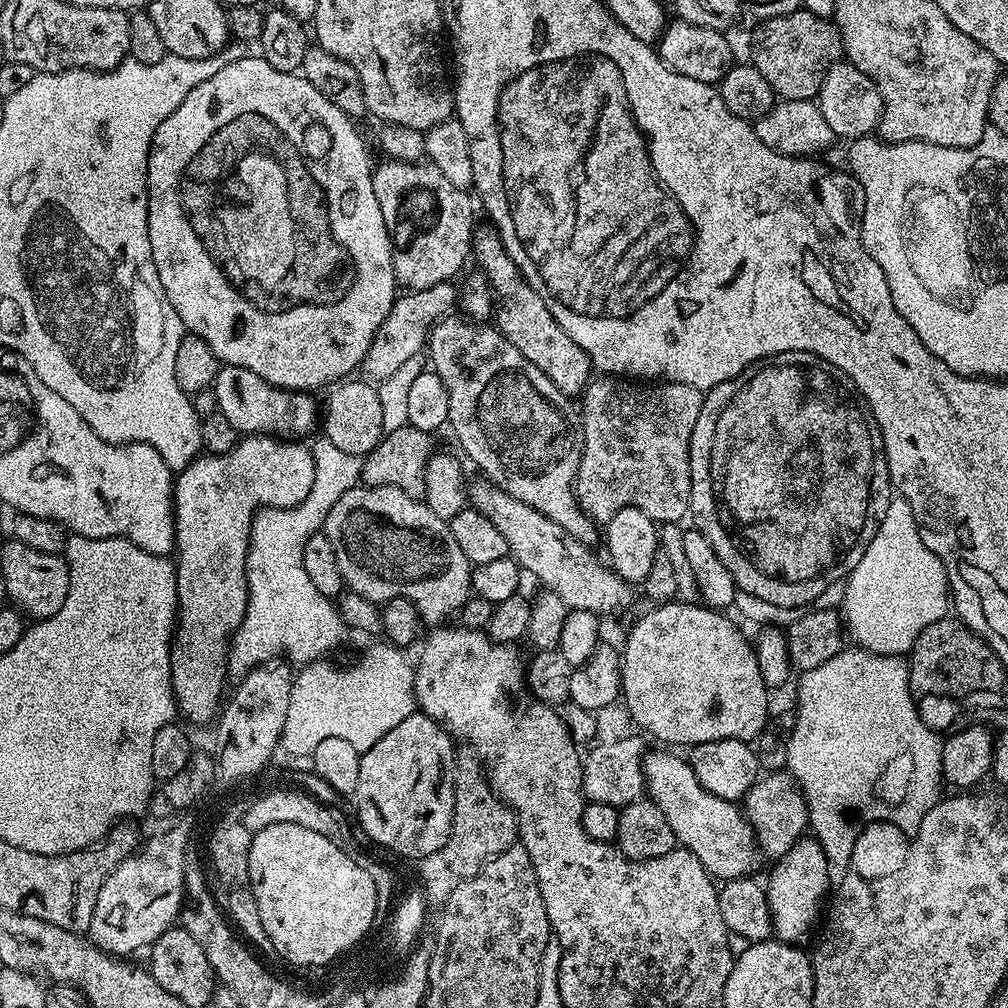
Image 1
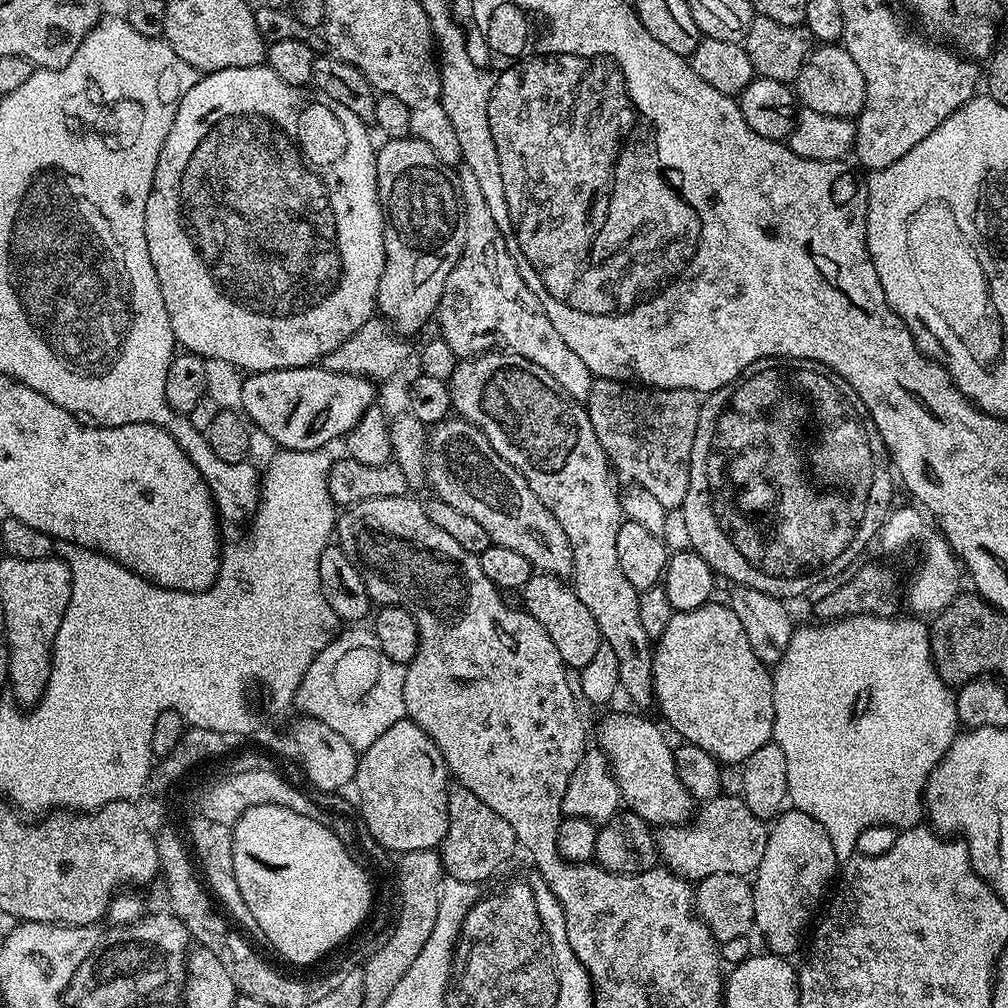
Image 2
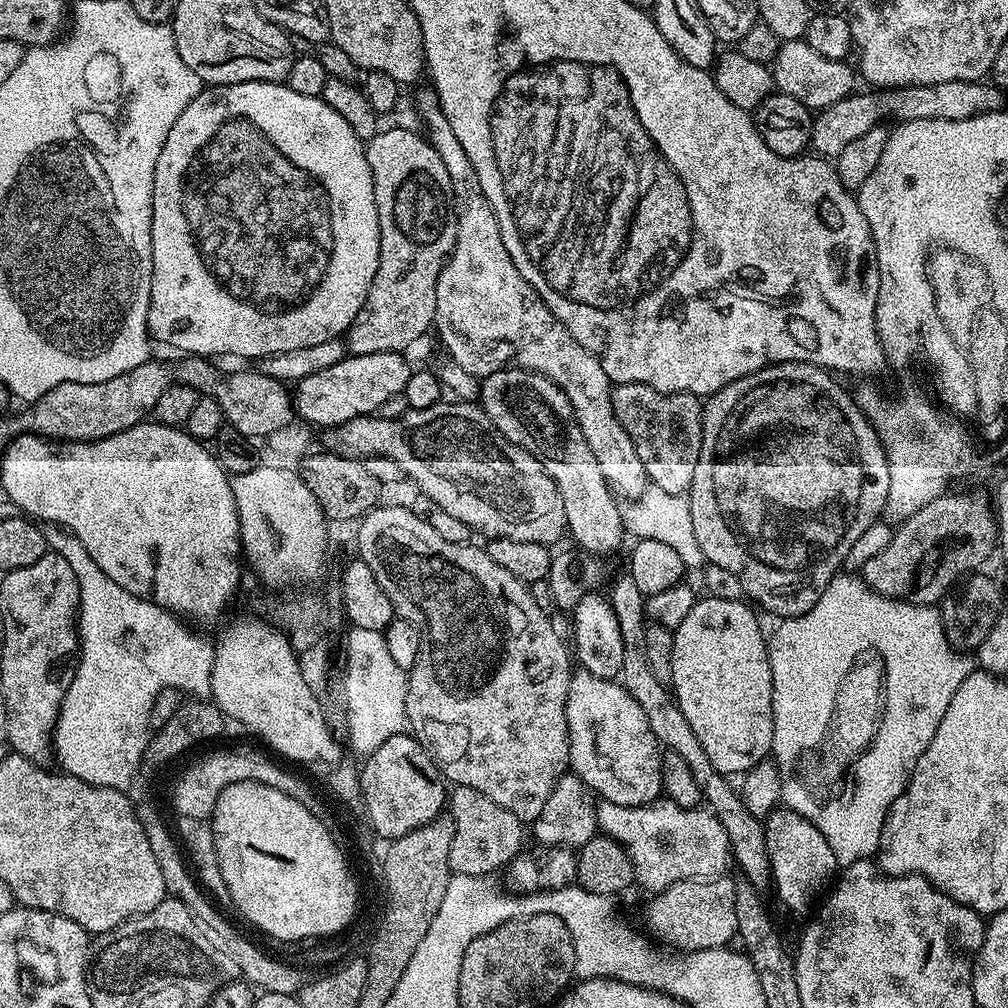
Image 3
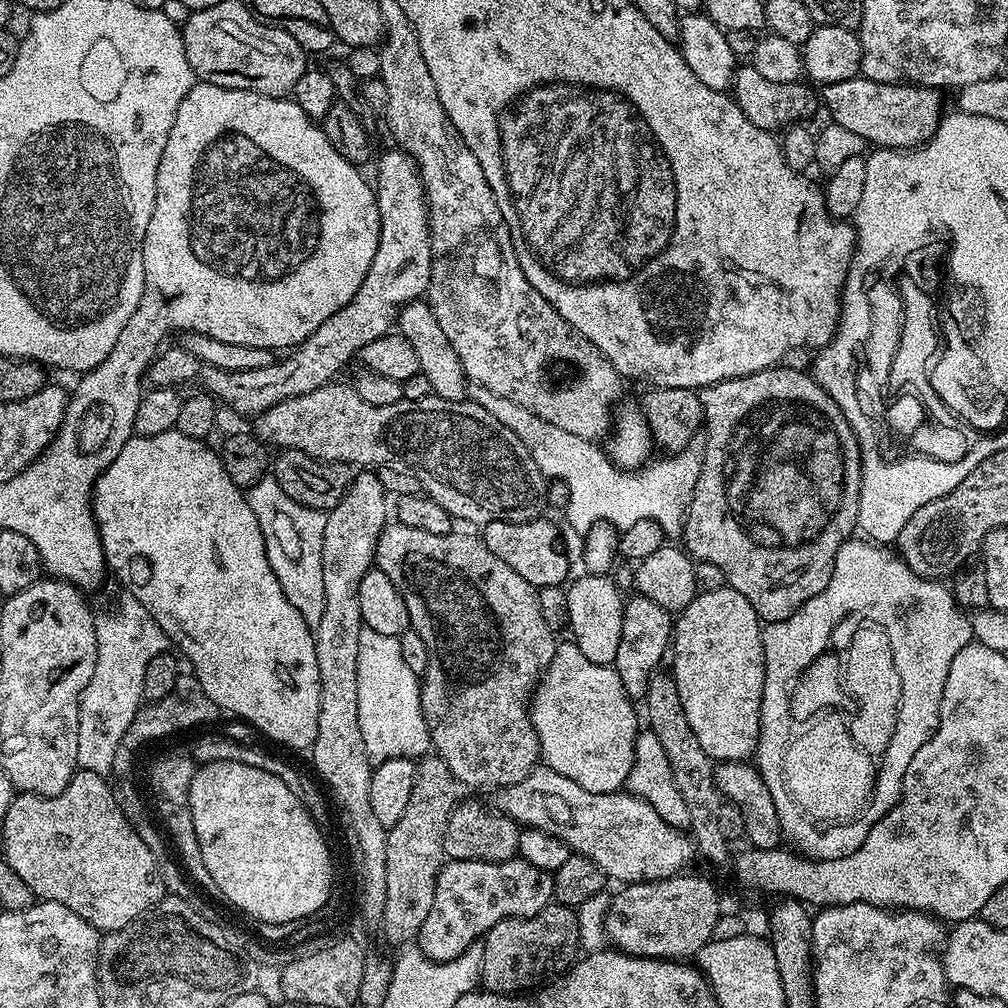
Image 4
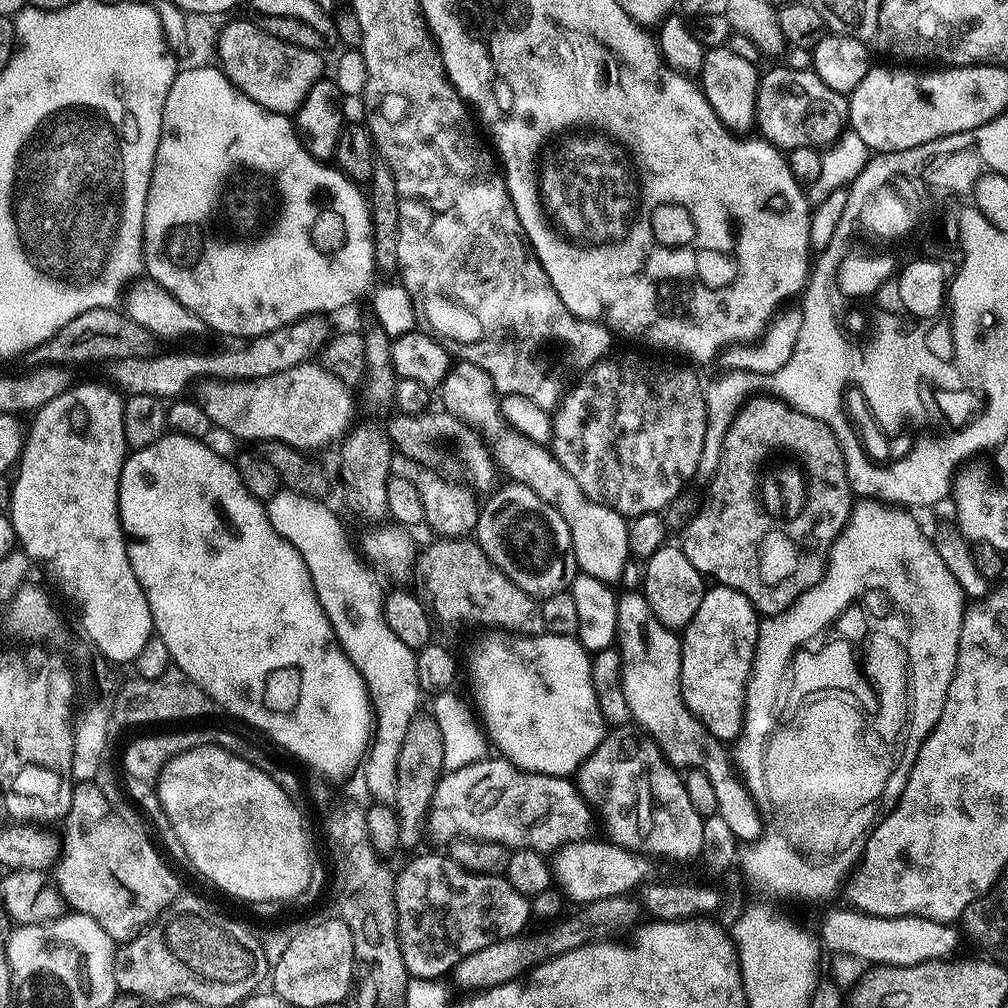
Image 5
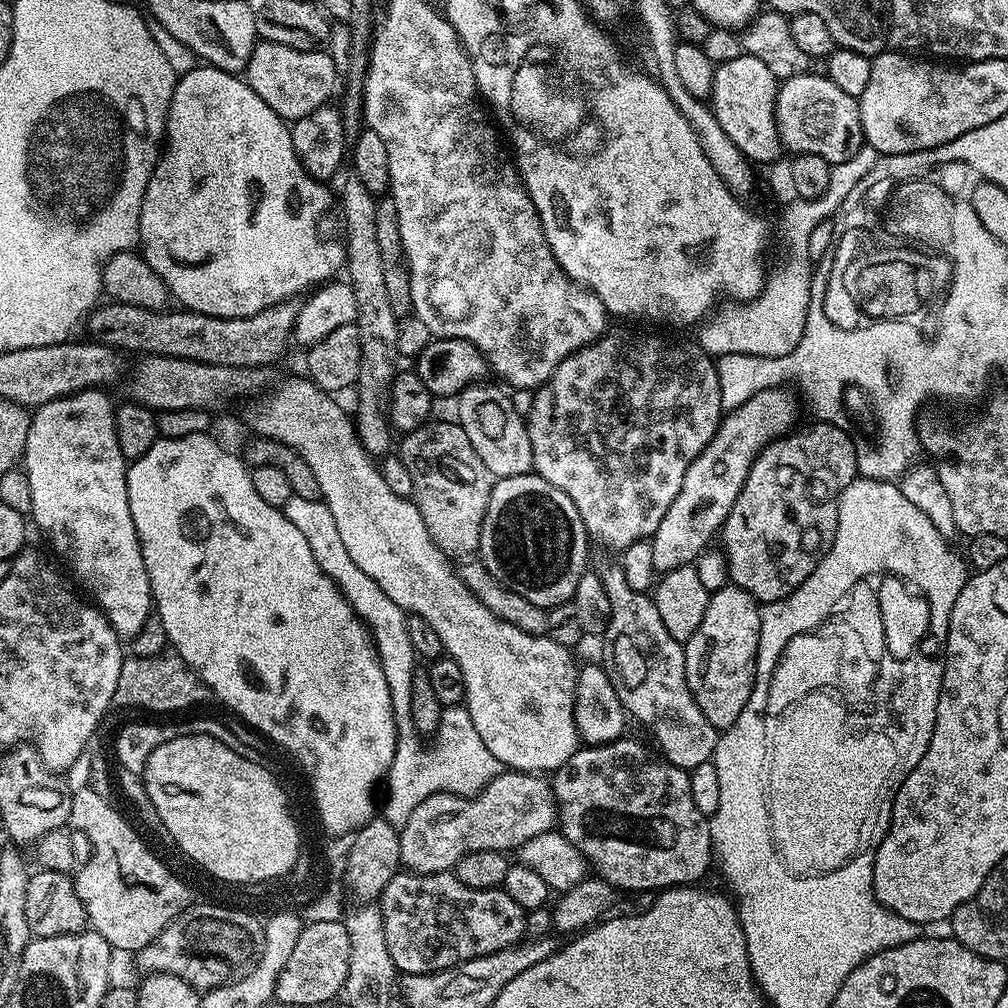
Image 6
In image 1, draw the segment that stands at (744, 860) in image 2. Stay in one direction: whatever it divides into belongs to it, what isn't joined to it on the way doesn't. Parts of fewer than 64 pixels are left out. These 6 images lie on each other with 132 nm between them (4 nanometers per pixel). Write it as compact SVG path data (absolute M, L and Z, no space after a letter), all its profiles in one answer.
M787 770L769 771L761 775L756 784L744 795L742 801L744 815L752 824L756 847L765 857L779 858L800 840L805 839L808 827L808 807L806 798L791 772Z

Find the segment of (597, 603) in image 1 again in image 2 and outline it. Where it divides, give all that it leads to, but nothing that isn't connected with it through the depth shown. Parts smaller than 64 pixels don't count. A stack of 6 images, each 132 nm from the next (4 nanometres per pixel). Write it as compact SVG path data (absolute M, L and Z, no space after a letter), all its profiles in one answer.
M449 418L440 421L428 433L428 474L427 483L432 483L435 499L442 502L450 502L454 510L462 510L469 518L475 518L486 534L490 534L492 543L501 544L510 550L518 550L522 558L531 562L536 572L548 572L563 578L571 577L573 573L572 550L570 542L558 519L550 512L547 506L530 490L526 478L490 446L490 440L478 426L474 426L469 420L463 418Z

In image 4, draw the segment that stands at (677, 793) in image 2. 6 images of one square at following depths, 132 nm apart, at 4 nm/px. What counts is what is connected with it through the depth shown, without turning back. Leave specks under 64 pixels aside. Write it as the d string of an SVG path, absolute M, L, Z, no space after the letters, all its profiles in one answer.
M574 642L567 643L557 643L554 658L540 677L530 701L532 725L540 743L540 759L550 770L570 778L570 782L578 782L582 790L590 790L594 794L621 791L627 785L628 775L634 766L637 705L636 708L632 705L635 704L633 697L626 694L626 686L622 686L622 678L618 678L615 667L590 662Z

